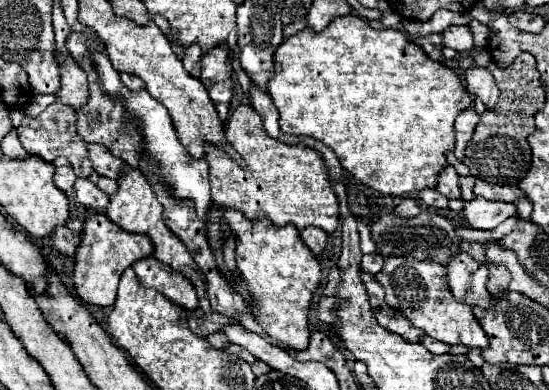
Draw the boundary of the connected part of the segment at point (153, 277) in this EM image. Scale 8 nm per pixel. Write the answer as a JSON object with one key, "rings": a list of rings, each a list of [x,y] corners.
{"rings":[[[153,256],[135,262],[133,270],[135,270],[141,286],[155,288],[173,304],[183,306],[183,310],[195,312],[195,316],[205,316],[201,310],[197,310],[199,300],[197,300],[193,284],[181,272],[167,268],[167,264],[155,260]]]}

